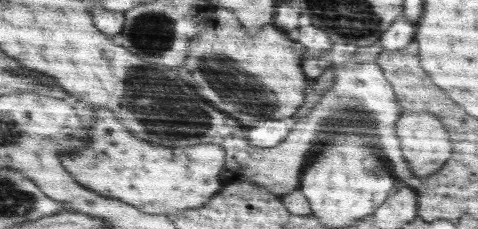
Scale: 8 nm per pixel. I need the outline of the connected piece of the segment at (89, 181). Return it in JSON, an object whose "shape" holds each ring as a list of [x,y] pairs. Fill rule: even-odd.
{"shape":[[[105,107],[95,111],[95,123],[87,131],[89,147],[75,153],[63,153],[65,167],[89,191],[125,201],[145,213],[175,213],[197,209],[222,190],[220,175],[225,165],[225,151],[219,145],[199,143],[193,147],[169,149],[135,137]]]}

